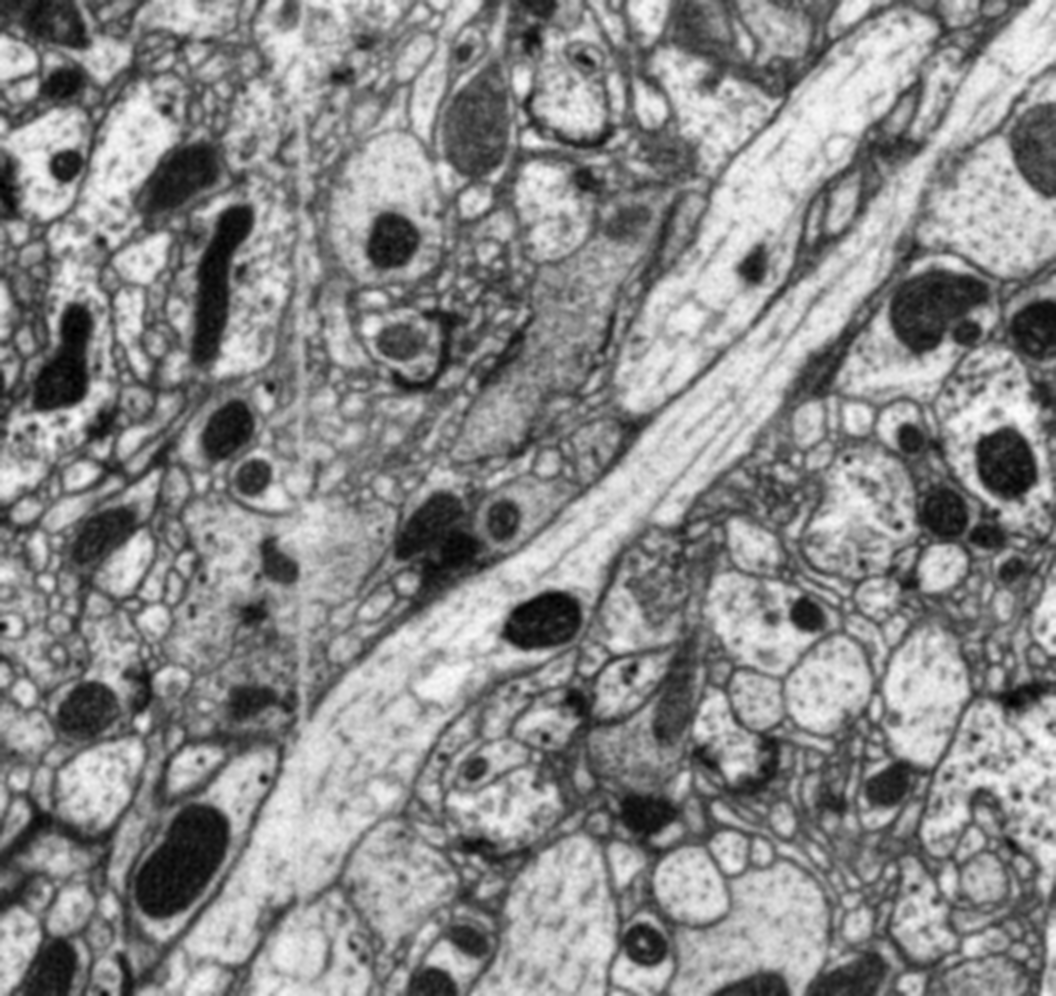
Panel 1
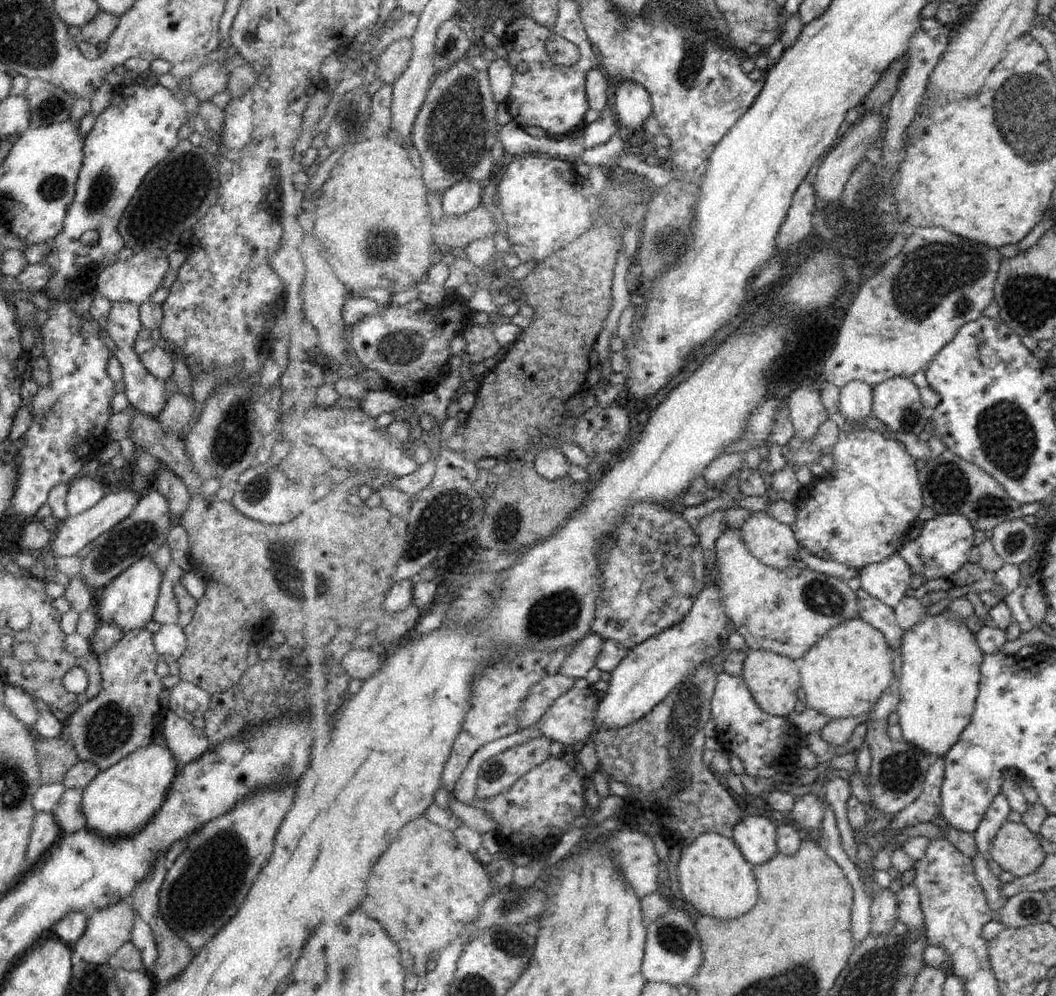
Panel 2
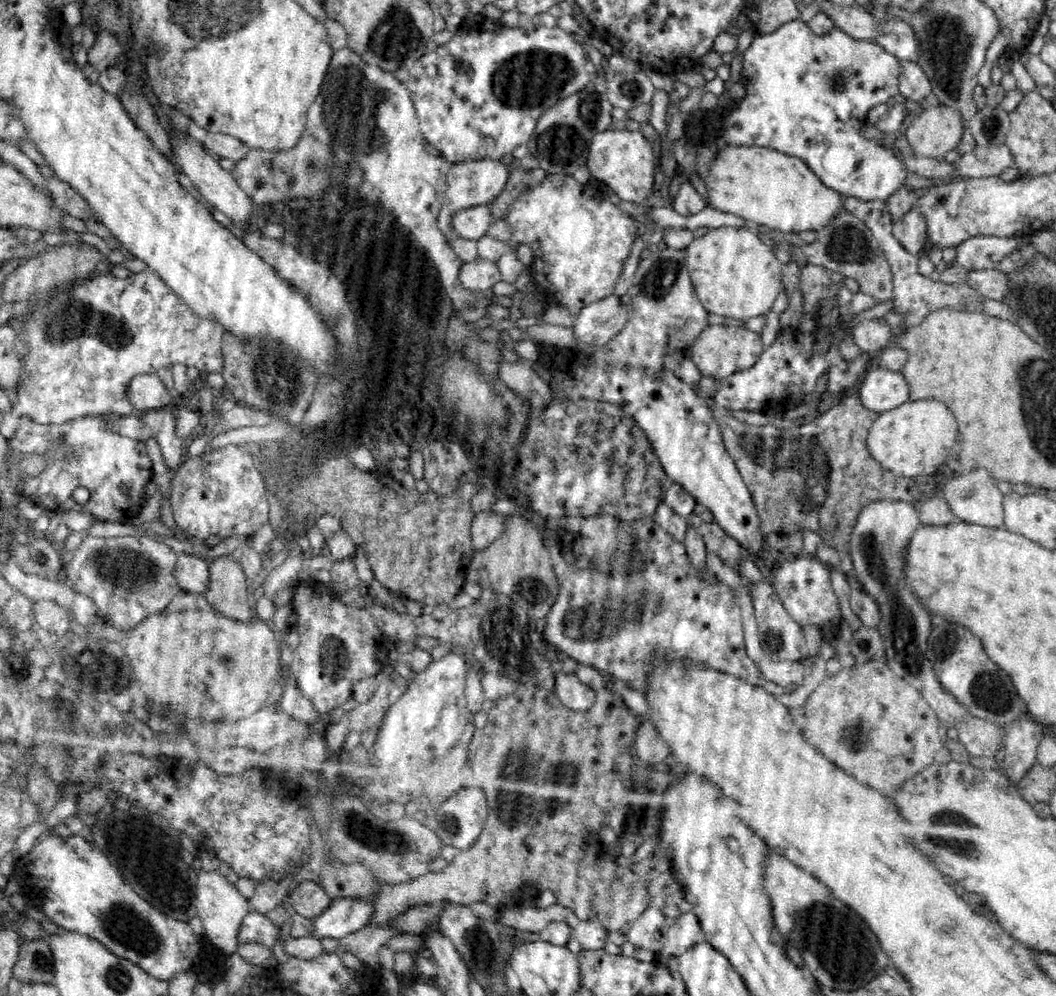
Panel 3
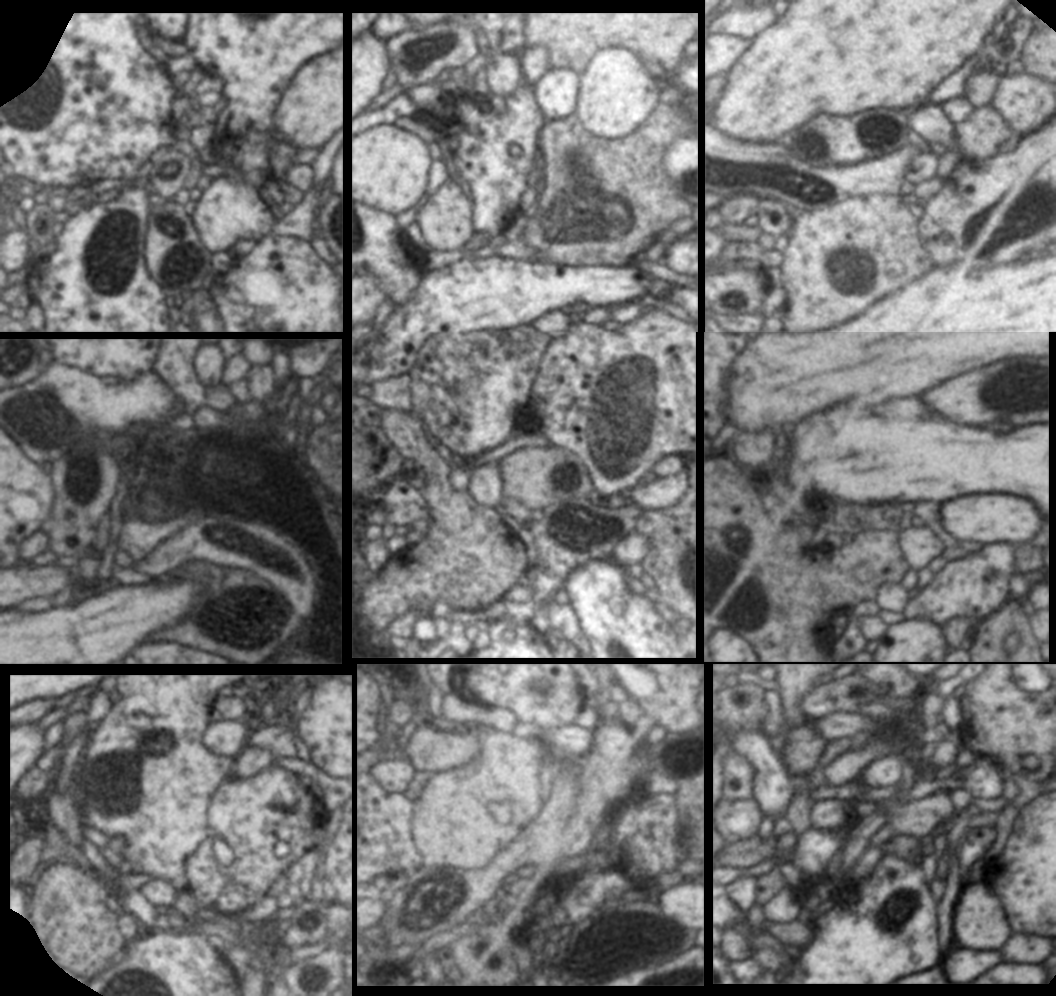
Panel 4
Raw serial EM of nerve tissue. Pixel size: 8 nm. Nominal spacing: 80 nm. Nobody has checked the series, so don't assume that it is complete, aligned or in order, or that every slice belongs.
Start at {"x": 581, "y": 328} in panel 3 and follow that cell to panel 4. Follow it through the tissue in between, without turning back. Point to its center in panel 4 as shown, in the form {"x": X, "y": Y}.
{"x": 363, "y": 295}

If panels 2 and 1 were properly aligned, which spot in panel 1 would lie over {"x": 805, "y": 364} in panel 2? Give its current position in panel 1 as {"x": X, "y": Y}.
{"x": 809, "y": 383}

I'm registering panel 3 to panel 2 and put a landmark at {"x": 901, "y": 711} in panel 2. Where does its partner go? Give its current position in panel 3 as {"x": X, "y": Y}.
{"x": 777, "y": 228}

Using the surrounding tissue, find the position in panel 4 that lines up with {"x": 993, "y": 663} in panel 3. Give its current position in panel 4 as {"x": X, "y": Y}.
{"x": 856, "y": 118}

